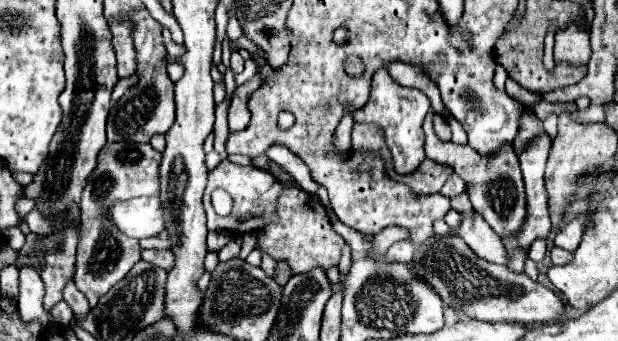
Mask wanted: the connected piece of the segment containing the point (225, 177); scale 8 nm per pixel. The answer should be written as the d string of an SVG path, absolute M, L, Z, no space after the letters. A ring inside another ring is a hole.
M218 165L214 171L208 173L208 185L206 185L206 193L204 193L204 207L206 207L206 215L208 215L208 229L226 229L230 233L250 233L250 229L260 229L268 223L274 221L274 209L276 209L276 197L280 195L280 185L276 181L276 177L272 177L268 171L262 169L254 169L254 167L228 167L228 165ZM214 189L224 189L226 193L230 193L234 207L232 213L228 217L220 217L214 213L212 203L210 203L210 195ZM246 221L250 221L250 227L246 231Z

